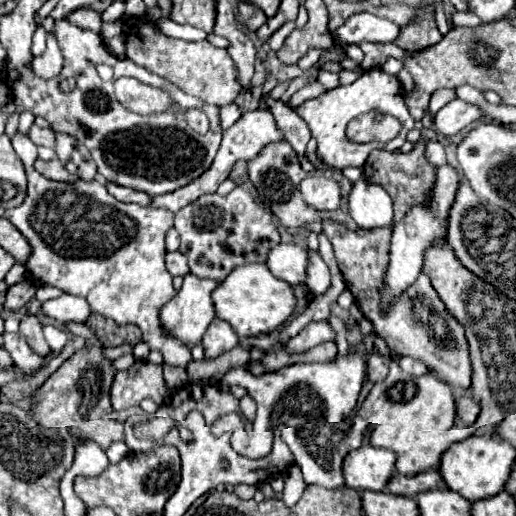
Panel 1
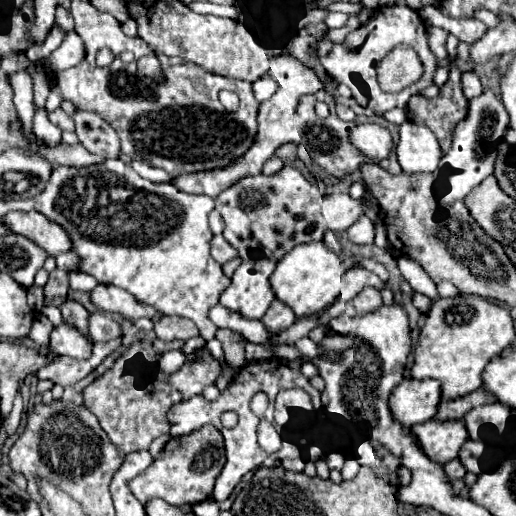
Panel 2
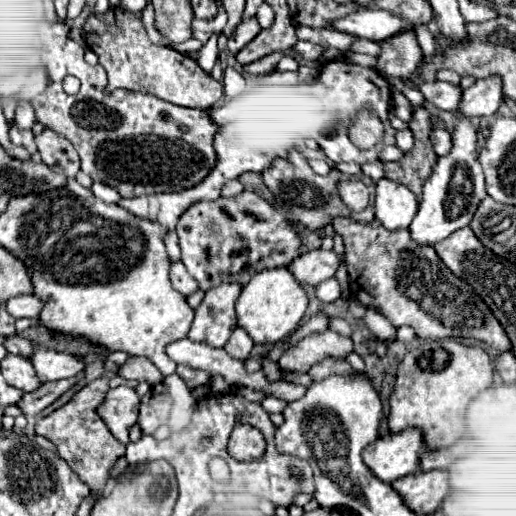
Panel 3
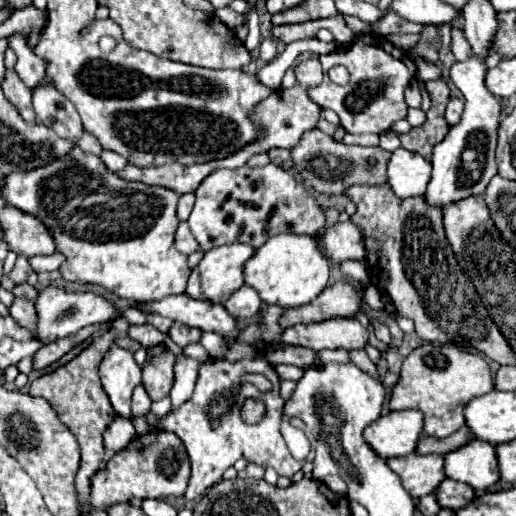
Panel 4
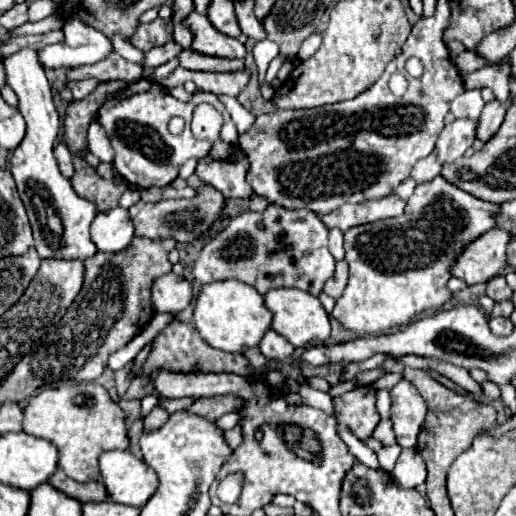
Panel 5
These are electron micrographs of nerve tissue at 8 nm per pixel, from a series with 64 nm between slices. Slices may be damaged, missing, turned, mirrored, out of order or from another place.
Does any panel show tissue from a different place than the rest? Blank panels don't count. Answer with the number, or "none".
none

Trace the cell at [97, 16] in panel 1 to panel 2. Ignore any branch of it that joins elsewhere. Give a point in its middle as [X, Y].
[111, 4]

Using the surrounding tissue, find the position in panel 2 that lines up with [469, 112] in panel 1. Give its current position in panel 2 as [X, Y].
[497, 41]

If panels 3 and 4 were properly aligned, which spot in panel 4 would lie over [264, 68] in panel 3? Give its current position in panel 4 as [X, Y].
[302, 35]

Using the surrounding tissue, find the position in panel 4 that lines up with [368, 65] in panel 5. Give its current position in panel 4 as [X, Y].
[139, 25]

